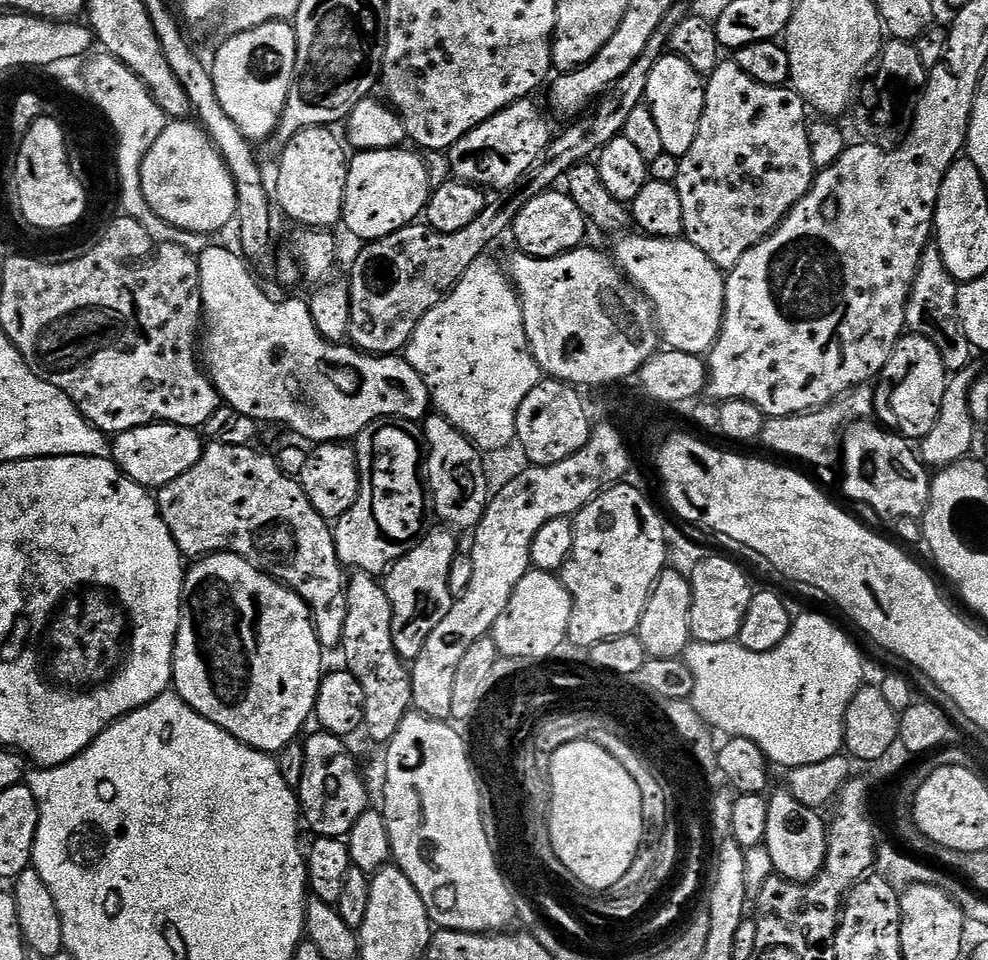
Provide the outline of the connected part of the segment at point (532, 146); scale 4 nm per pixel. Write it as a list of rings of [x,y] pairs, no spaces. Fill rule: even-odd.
[[[532,98],[520,100],[502,109],[447,149],[451,175],[477,186],[496,184],[497,189],[514,186],[531,167],[539,163],[554,139],[554,131],[548,125],[543,110],[534,101]]]

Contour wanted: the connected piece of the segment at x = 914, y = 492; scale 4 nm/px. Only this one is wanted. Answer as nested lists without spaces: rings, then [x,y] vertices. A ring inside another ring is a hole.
[[[856,418],[843,429],[842,432],[842,464],[844,460],[844,488],[856,500],[869,504],[876,512],[885,512],[890,518],[902,515],[923,517],[928,508],[930,498],[930,472],[923,460],[920,459],[917,449],[899,431],[887,432],[879,428],[868,418]]]

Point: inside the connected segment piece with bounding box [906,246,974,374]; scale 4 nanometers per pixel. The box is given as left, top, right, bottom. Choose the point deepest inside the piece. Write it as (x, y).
(932, 312)

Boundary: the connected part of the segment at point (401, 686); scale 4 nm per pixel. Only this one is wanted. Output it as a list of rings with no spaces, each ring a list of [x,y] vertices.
[[[356,570],[347,581],[346,591],[348,613],[344,623],[342,653],[348,659],[347,667],[360,677],[366,694],[363,727],[368,728],[374,739],[387,742],[402,726],[402,720],[414,704],[410,668],[396,652],[392,637],[392,603],[383,583],[371,572]]]

